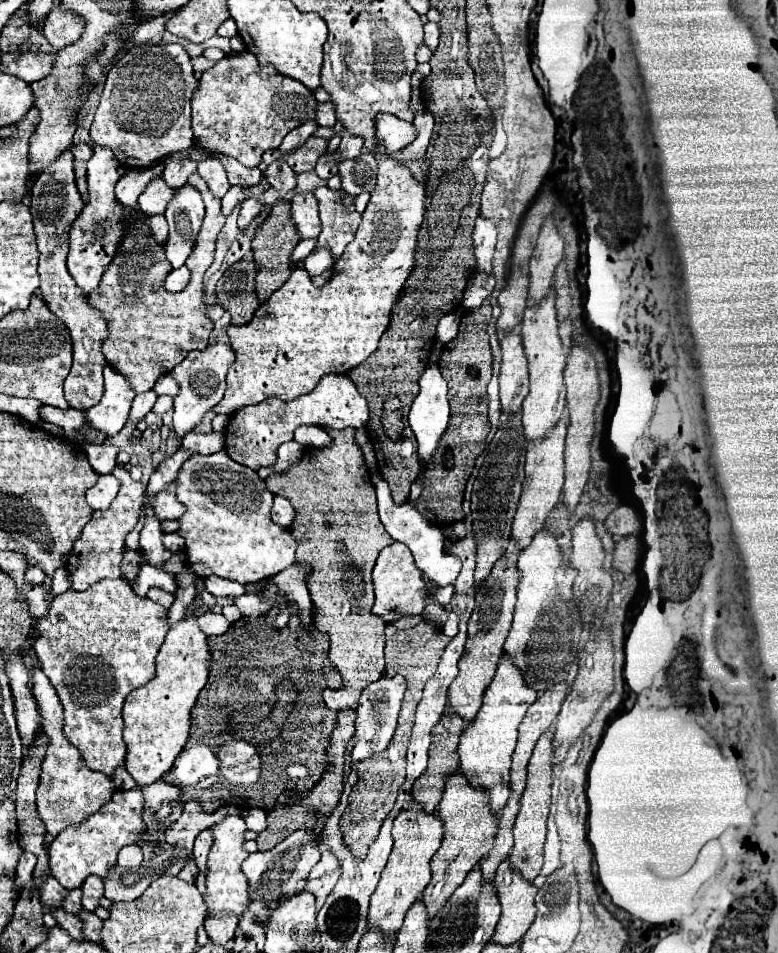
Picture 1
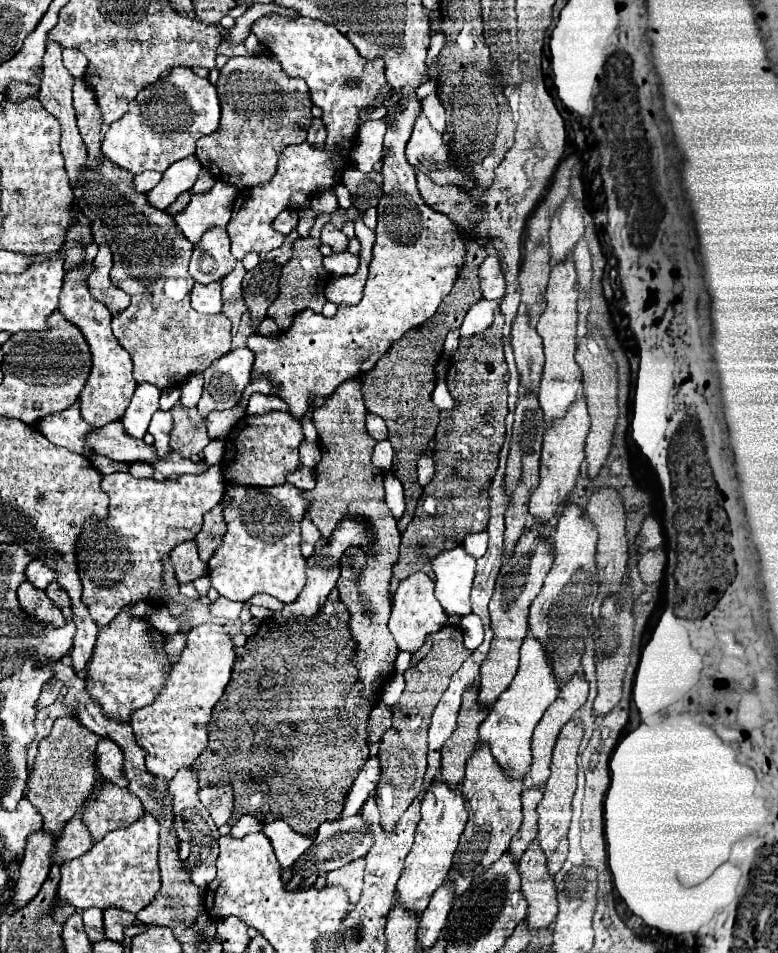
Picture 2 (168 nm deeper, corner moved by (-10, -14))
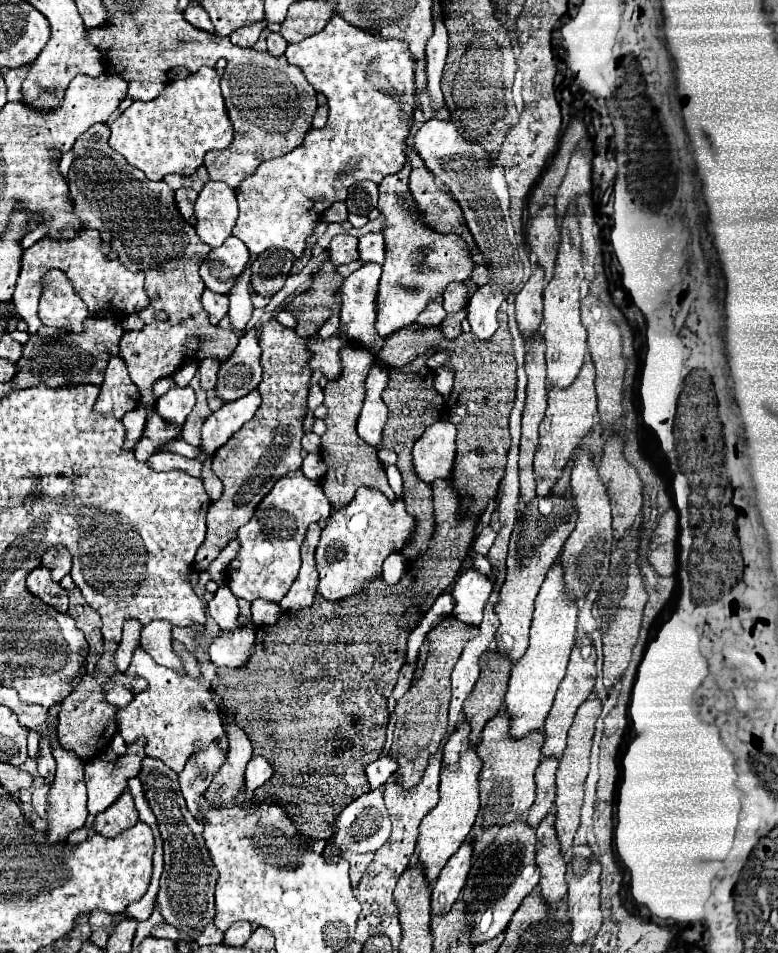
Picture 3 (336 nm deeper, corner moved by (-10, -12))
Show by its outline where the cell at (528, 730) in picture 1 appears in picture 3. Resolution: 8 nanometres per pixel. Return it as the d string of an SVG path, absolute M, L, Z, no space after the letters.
M581 638L575 642L575 648L571 652L571 658L569 658L569 666L567 666L567 676L563 678L559 690L557 690L557 696L555 696L555 702L553 702L553 708L545 720L545 742L543 742L543 748L541 748L541 754L543 756L557 756L557 754L563 754L565 750L565 738L567 738L567 730L573 722L573 716L577 712L577 708L591 696L593 692L593 686L595 686L595 648L591 644L591 638Z

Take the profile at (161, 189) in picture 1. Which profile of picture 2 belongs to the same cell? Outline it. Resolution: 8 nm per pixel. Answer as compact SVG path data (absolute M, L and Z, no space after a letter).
M217 182L203 194L191 194L191 202L183 214L175 216L175 224L183 230L189 242L201 242L203 234L217 226L227 226L233 212L237 188L227 182Z

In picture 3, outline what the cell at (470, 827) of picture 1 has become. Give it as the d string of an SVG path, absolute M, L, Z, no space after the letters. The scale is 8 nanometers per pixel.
M503 710L487 722L481 734L481 742L477 744L475 752L479 754L483 762L483 770L479 772L479 788L481 788L481 806L477 820L471 828L471 844L475 846L475 856L479 856L493 840L495 834L515 822L519 816L525 816L531 808L531 802L535 800L535 768L541 760L541 744L543 744L543 732L531 732L521 740L509 738L509 716L503 714Z

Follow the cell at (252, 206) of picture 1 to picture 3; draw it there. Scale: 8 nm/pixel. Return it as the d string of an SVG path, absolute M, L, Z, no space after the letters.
M243 270L241 278L237 278L233 290L227 294L229 296L229 316L231 316L231 326L233 330L241 332L245 330L251 312L253 312L253 304L251 304L251 296L249 296L249 270Z

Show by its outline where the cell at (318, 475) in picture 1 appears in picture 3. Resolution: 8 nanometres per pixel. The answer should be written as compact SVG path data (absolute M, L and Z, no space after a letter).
M347 346L341 350L341 376L337 380L327 382L327 386L323 388L323 404L327 408L327 416L323 418L323 422L327 424L327 432L321 436L321 458L327 464L327 472L321 478L321 486L333 510L345 508L361 486L381 490L389 498L389 502L395 502L395 494L387 484L385 468L377 460L377 450L365 444L355 430L365 400L365 378L373 364L375 358L369 350L363 350L359 346Z

